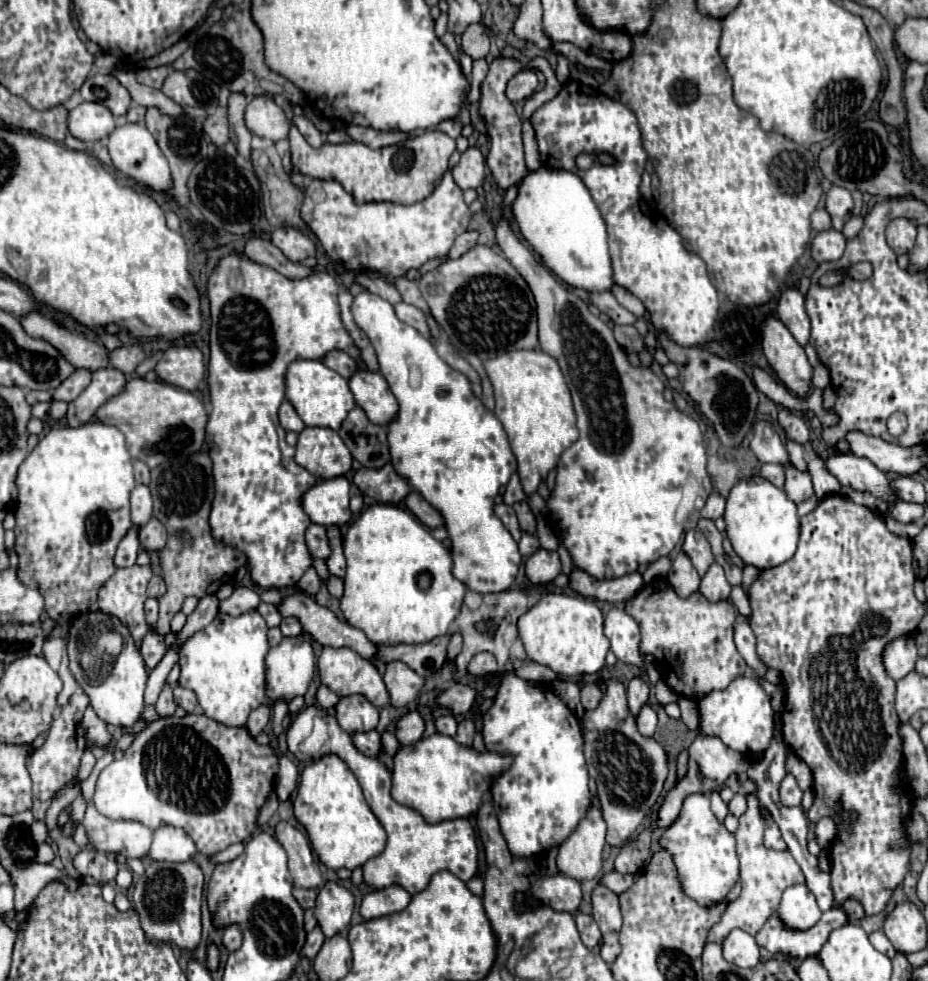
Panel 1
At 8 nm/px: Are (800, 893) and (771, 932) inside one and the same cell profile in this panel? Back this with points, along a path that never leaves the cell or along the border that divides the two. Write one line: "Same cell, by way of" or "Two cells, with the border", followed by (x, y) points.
Two cells, with the border (776, 913), (780, 915), (781, 920), (788, 927), (792, 927), (795, 930), (808, 930), (819, 922), (822, 912)

